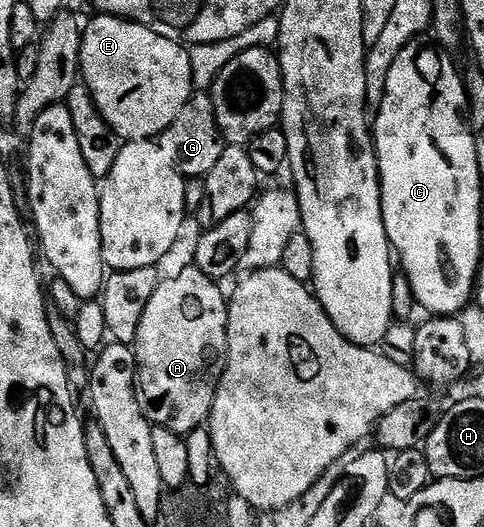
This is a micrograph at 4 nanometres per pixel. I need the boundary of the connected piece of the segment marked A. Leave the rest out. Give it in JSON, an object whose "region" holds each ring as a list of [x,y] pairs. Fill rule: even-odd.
{"region":[[[196,266],[188,267],[178,276],[170,280],[162,279],[158,283],[155,294],[151,294],[151,302],[147,302],[147,310],[143,310],[135,345],[139,399],[145,417],[154,427],[169,429],[184,436],[208,421],[229,353],[229,305],[226,293],[221,293],[222,285],[218,281],[200,272]]]}

